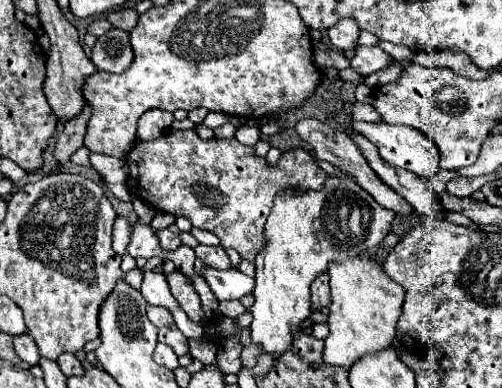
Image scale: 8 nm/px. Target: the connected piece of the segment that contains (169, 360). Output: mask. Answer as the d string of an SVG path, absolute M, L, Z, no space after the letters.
M156 344L156 352L152 354L152 358L156 360L156 364L160 364L160 366L166 366L168 370L174 370L174 368L178 368L178 356L174 354L174 350L170 348L170 346L166 346L166 344Z

